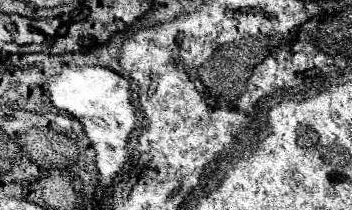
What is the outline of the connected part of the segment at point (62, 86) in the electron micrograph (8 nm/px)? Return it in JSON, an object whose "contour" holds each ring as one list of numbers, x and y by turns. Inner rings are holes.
{"contour":[[69,66,61,74,51,78,47,82,47,88,51,92,53,106,71,114,83,124,85,134,89,136,97,152,97,170,99,170,101,186,107,188,113,176,129,160,127,144,137,124,129,80,103,66]]}

